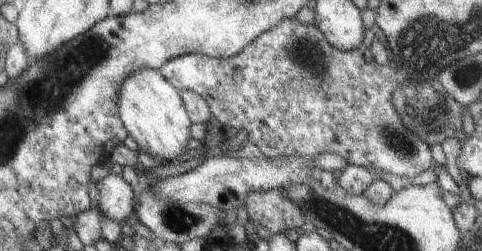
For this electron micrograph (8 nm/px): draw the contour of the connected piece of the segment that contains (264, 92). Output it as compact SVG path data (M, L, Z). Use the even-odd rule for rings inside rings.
M281 19L275 23L274 27L263 31L261 35L257 35L251 43L243 47L241 51L229 58L211 58L202 54L189 53L177 55L177 57L161 63L158 68L159 74L174 88L187 89L197 93L209 105L211 116L213 116L221 125L225 127L233 127L235 130L245 131L246 140L259 149L260 156L263 158L275 158L279 155L307 155L317 156L318 154L330 152L341 156L347 164L359 166L376 174L386 173L399 177L416 177L423 171L434 165L434 161L430 157L430 147L427 147L421 139L417 139L411 131L405 131L401 127L401 121L397 119L397 111L391 105L391 91L395 89L398 83L396 72L390 69L388 65L377 65L374 62L367 62L363 58L364 47L358 46L350 51L340 51L327 43L327 39L321 34L321 31L314 25L303 25L295 19Z

